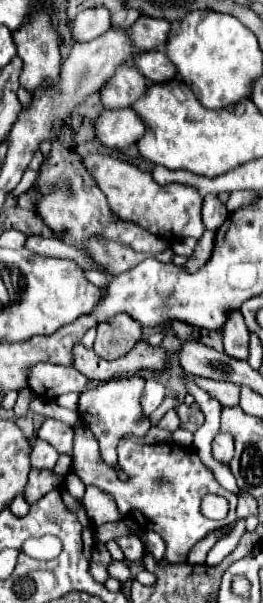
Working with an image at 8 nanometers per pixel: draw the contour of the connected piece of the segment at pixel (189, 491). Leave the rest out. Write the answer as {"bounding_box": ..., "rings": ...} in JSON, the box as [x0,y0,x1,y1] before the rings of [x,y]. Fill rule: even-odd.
{"bounding_box":[72,422,236,564],"rings":[[[78,422],[74,424],[74,450],[72,450],[72,472],[86,484],[96,486],[104,494],[110,494],[120,510],[120,514],[130,514],[142,530],[154,530],[162,536],[166,542],[164,560],[168,564],[184,562],[188,550],[202,540],[208,532],[214,528],[222,528],[226,524],[236,522],[236,496],[222,488],[214,474],[200,462],[198,454],[192,452],[186,446],[176,446],[174,442],[166,444],[136,444],[132,440],[120,440],[118,442],[118,462],[122,472],[128,474],[128,480],[118,480],[112,476],[110,468],[102,466],[100,454],[98,454],[98,442],[92,434],[92,430]],[[206,494],[218,494],[224,496],[230,504],[230,512],[224,520],[210,520],[202,516],[200,512],[200,500]]]}

